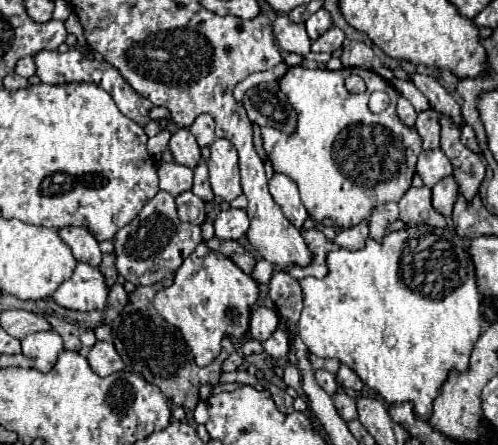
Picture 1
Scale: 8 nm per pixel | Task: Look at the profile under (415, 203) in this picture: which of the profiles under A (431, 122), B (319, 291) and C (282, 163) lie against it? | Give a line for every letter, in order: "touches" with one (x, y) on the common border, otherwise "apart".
A: apart
B: touches (429, 224)
C: touches (404, 193)

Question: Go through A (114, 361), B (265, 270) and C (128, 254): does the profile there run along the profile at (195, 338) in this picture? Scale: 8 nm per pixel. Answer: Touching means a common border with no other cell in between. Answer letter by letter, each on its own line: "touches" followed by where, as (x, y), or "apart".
A: apart
B: touches (252, 278)
C: touches (186, 257)

